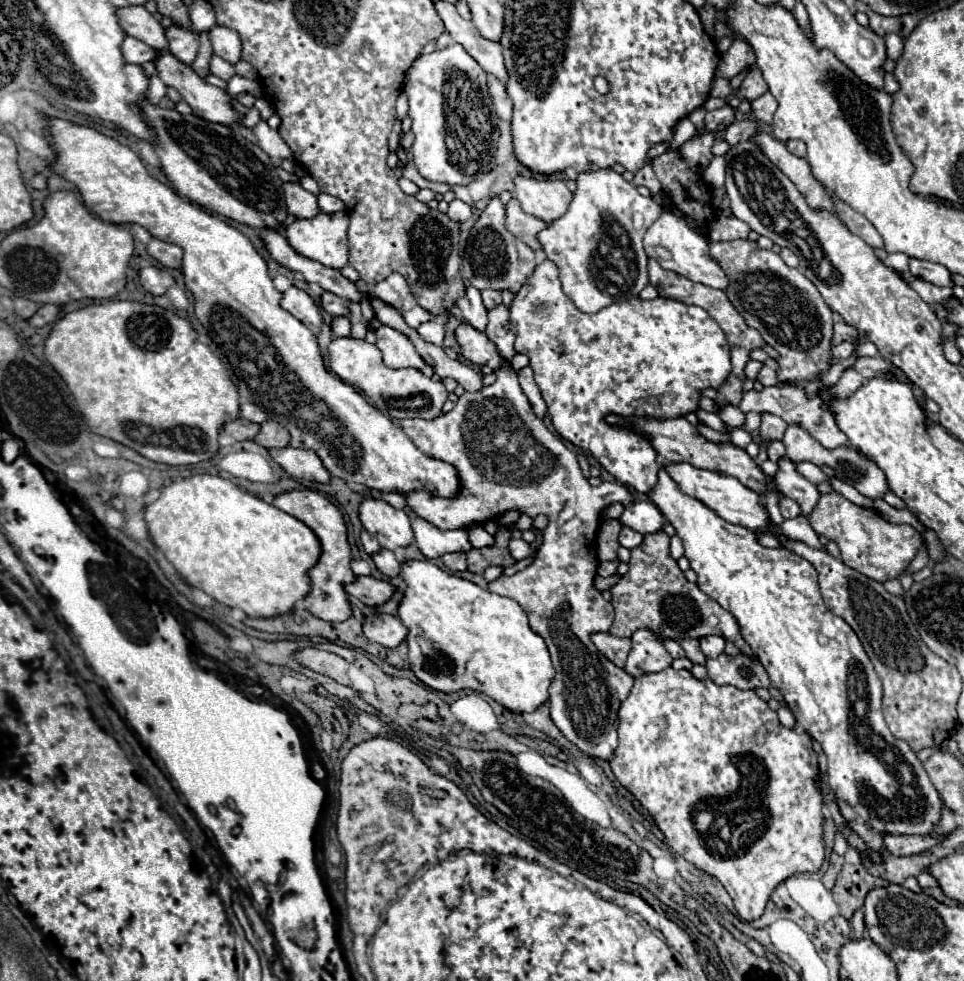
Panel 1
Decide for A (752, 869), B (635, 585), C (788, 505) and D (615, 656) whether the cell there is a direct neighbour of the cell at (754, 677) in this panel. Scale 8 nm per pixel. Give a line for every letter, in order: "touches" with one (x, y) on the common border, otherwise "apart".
A: touches (730, 685)
B: touches (746, 654)
C: apart
D: apart

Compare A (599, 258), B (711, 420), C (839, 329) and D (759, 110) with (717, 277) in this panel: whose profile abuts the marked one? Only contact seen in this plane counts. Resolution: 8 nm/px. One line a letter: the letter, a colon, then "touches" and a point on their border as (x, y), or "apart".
A: touches (644, 234)
B: apart
C: apart
D: apart

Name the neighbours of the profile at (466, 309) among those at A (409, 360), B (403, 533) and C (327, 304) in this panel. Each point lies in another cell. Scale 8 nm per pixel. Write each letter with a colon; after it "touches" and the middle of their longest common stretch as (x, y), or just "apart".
A: apart
B: apart
C: apart

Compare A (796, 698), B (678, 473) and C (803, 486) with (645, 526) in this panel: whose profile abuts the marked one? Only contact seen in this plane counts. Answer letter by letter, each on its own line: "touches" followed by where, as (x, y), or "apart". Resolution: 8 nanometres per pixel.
A: touches (656, 507)
B: apart
C: apart

